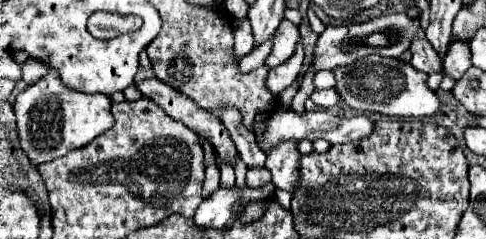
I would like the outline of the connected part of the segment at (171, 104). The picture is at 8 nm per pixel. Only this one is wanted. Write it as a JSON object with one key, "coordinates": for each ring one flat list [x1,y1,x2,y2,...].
{"coordinates":[[155,76,137,82,135,88,137,88,145,98,149,98,149,100,153,100,157,106,161,106,171,118,177,118,179,122,183,122,185,126,189,126,195,134,199,134,201,138,207,138,207,140,215,146,217,156,219,156,219,162,225,162,225,160,227,160,227,162,233,162,233,160,235,160,237,148,235,148,235,144,233,144,233,140,231,140,227,128,221,124,221,120,219,120,215,114,209,114,209,110,201,110,189,96,181,94,179,90,173,90,171,86,167,86,165,82,161,82,161,80,155,78]]}

